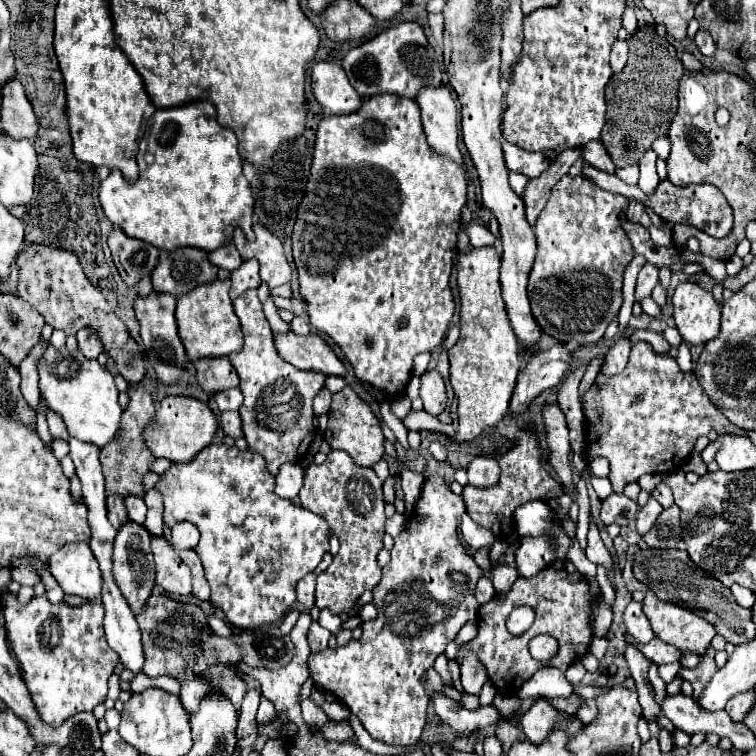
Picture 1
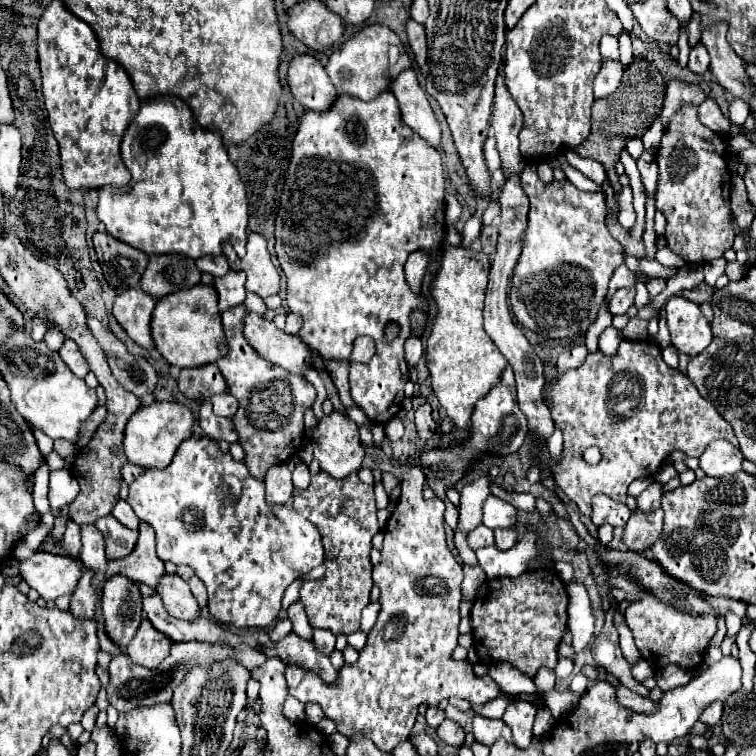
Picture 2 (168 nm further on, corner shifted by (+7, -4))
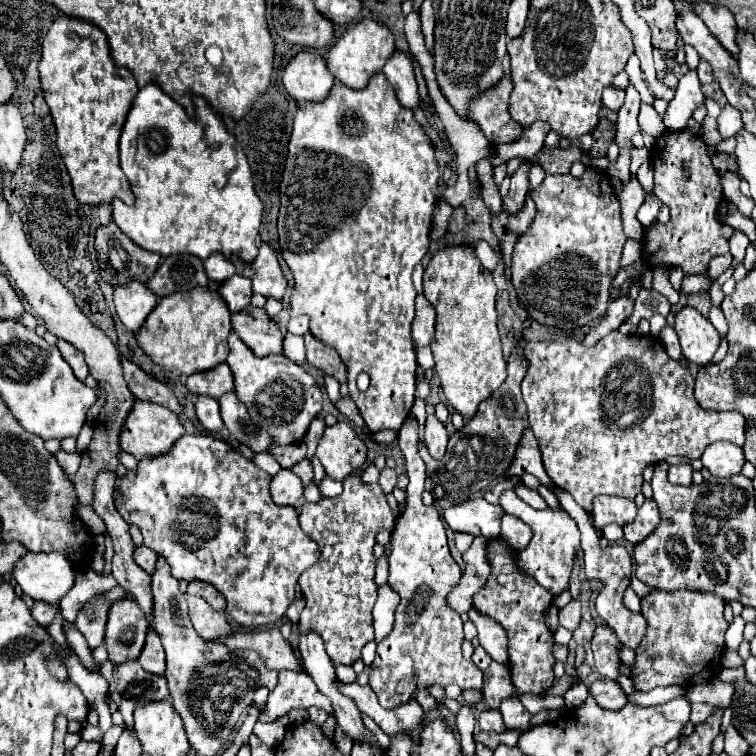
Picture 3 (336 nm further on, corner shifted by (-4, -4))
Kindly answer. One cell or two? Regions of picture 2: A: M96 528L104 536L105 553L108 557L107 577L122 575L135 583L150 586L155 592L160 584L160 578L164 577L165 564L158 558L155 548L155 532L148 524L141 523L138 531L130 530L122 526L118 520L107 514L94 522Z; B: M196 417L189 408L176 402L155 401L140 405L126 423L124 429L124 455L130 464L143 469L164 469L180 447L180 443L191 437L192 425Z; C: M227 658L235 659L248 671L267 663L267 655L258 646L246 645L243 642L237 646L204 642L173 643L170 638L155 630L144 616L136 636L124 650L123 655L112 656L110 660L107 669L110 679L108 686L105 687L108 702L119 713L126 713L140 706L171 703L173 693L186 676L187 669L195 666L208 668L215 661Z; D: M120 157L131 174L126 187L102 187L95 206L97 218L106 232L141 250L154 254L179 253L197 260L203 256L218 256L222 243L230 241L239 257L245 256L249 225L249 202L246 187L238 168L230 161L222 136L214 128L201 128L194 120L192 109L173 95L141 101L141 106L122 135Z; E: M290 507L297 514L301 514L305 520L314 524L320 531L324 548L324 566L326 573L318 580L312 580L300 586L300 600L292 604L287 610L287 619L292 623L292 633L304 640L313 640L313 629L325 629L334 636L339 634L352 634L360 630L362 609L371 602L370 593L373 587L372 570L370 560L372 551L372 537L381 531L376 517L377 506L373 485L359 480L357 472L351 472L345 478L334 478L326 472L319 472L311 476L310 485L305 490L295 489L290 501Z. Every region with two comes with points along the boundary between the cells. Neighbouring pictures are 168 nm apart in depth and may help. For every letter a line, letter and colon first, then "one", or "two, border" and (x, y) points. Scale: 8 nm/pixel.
A: two, border (138, 530), (135, 546), (128, 555), (109, 559)
B: one
C: two, border (172, 642), (167, 655), (157, 666), (151, 668), (134, 663), (124, 653)
D: one
E: two, border (299, 600), (304, 608), (309, 626), (312, 629)

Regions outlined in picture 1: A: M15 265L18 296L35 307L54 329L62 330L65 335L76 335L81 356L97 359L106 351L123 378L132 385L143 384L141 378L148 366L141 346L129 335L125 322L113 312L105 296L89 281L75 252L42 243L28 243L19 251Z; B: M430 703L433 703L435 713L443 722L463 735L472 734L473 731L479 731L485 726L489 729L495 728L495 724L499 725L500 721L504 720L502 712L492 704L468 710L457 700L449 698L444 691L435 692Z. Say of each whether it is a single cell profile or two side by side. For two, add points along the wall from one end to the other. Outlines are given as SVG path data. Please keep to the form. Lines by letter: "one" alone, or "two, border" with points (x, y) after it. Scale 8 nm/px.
A: two, border (76, 335), (76, 332), (83, 326), (93, 328), (98, 332), (104, 350)
B: one

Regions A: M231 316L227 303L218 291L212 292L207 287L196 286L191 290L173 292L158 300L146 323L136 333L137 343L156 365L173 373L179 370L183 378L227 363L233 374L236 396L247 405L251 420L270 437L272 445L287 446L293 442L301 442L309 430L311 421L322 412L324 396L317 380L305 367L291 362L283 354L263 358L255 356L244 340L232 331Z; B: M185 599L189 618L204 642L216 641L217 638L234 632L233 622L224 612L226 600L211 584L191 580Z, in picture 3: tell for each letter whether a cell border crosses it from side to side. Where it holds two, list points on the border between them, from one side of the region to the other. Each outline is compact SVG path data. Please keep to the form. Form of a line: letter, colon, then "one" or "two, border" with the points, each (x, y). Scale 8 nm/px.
A: two, border (232, 331), (227, 337), (229, 350), (225, 359), (226, 362)
B: two, border (185, 593), (199, 595), (215, 609), (223, 611)

